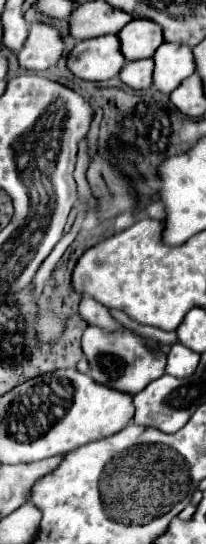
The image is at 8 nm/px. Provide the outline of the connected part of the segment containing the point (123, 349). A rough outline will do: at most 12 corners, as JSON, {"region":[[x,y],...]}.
{"region":[[88,327],[82,351],[96,383],[136,395],[164,375],[170,347],[132,331]]}

